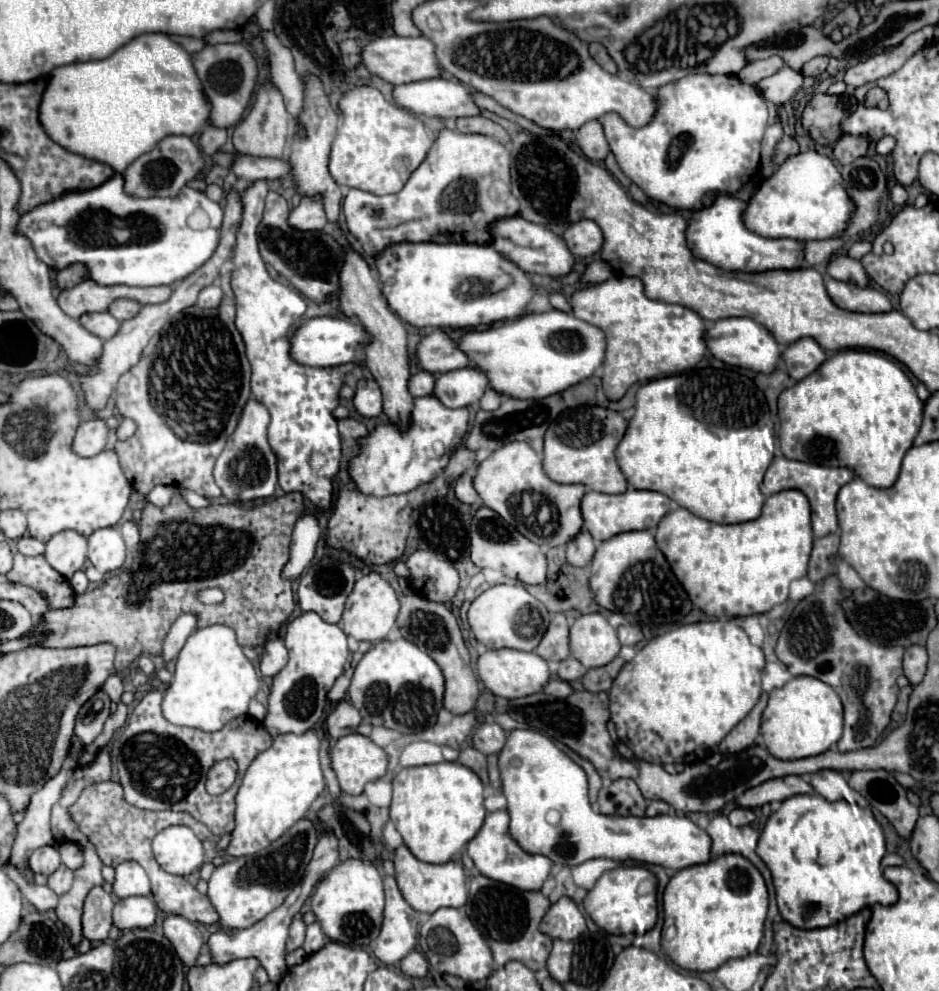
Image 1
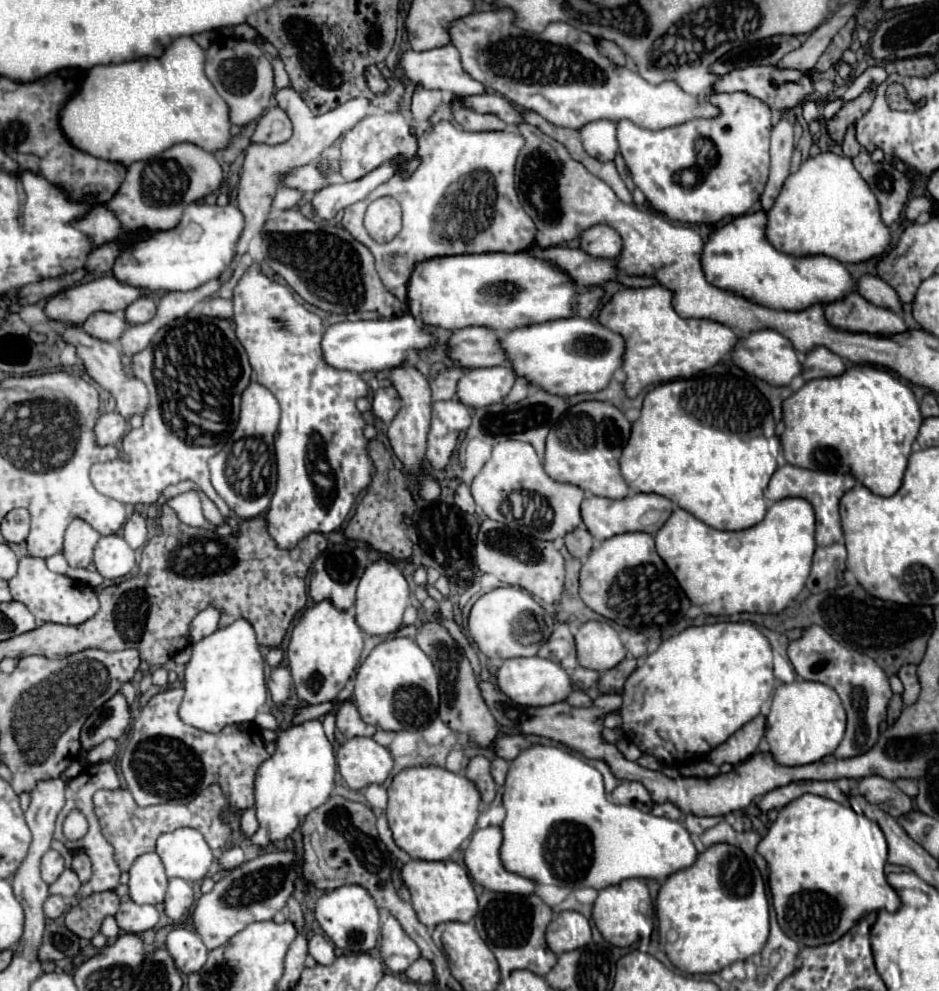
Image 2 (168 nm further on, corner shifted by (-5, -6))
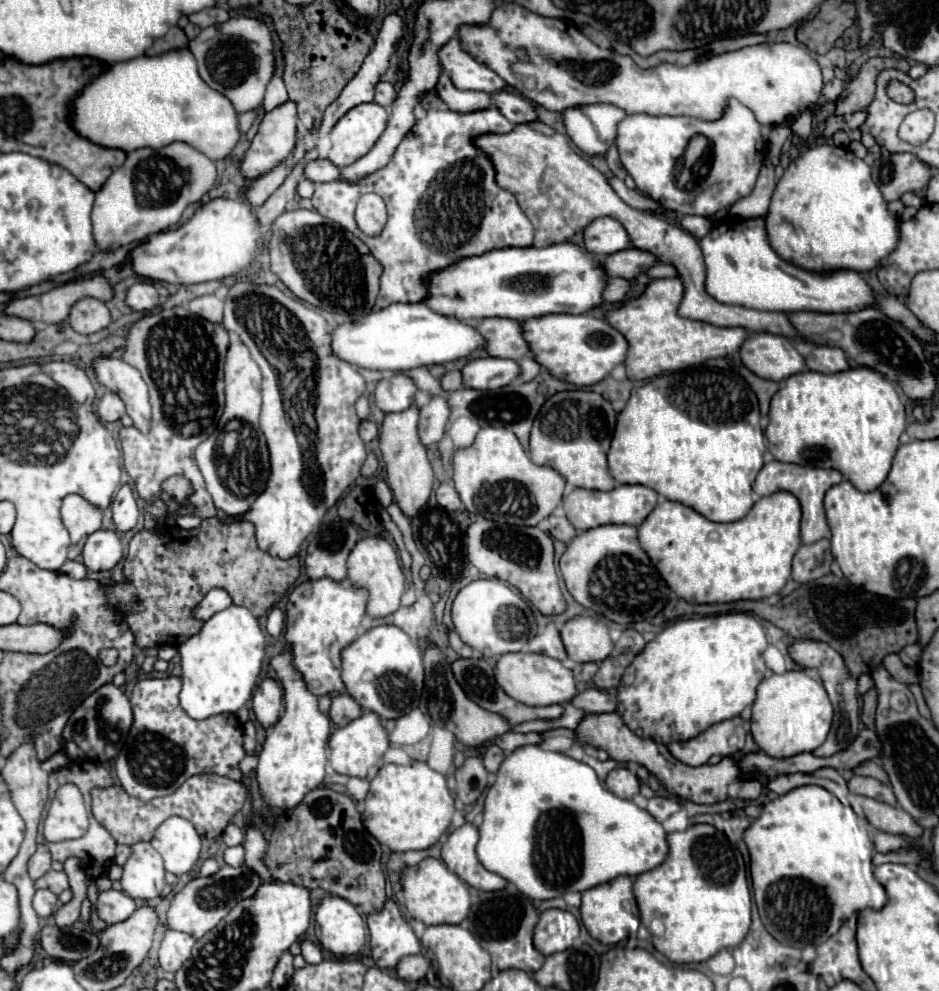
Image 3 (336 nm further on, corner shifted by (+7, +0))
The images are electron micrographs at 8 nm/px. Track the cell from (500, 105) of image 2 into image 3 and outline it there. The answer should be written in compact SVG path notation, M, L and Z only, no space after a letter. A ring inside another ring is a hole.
M501 90L501 92L493 94L491 98L493 98L493 106L495 106L509 122L513 122L513 124L523 124L523 122L537 120L537 114L535 114L533 106L531 106L529 100L523 98L521 94Z

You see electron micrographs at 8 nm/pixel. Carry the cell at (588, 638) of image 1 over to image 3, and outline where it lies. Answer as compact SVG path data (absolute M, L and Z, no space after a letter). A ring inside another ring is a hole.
M591 616L567 620L561 630L561 638L567 656L575 662L603 662L613 650L607 626Z

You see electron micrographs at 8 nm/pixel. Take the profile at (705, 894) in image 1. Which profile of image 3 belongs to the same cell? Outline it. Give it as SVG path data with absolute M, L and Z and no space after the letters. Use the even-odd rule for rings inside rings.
M695 824L685 832L671 832L667 842L671 848L667 860L657 868L639 874L637 882L633 884L640 920L650 931L655 950L675 964L693 964L705 962L723 948L739 946L745 940L752 922L747 866L741 852L731 846L723 832L709 824Z

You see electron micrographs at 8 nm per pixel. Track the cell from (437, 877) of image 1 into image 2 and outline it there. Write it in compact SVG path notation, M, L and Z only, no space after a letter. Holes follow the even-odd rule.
M411 860L401 870L403 882L411 892L411 904L417 912L417 918L427 928L435 928L441 922L469 922L477 910L477 894L471 888L471 880L467 870L457 862L443 860L443 862L425 862L425 860Z

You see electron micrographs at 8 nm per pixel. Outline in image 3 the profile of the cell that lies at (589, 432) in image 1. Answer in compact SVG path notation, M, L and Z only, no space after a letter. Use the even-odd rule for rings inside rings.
M573 390L551 396L531 430L531 460L539 466L557 470L567 484L587 490L611 490L615 480L607 468L607 450L615 430L615 418L611 404L597 392Z

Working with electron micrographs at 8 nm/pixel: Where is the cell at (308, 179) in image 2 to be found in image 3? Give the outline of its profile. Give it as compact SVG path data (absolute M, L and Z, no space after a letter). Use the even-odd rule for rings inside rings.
M309 160L305 164L305 178L313 184L321 182L333 182L339 178L339 168L335 168L329 160Z

